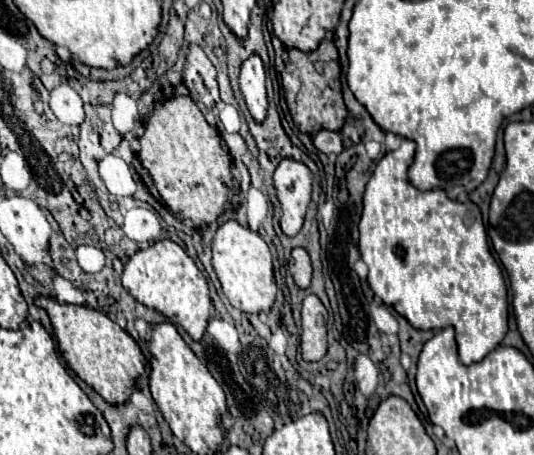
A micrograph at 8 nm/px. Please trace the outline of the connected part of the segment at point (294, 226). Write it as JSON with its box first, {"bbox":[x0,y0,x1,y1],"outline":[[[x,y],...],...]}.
{"bbox":[274,159,312,237],"outline":[[[284,159],[274,171],[274,187],[282,205],[280,227],[288,237],[298,235],[310,203],[312,173],[304,163]]]}

